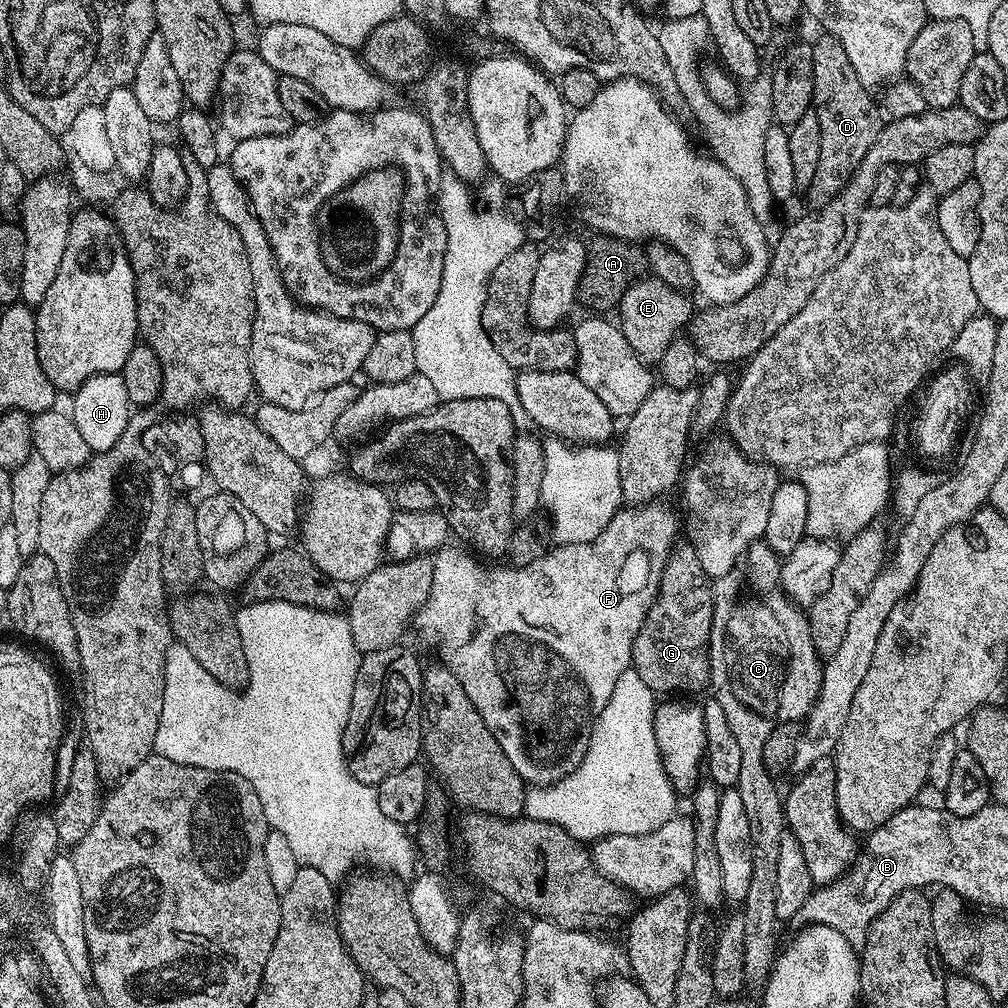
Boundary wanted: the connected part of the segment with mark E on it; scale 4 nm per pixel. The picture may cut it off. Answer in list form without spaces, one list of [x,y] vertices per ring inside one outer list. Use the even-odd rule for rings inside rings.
[[[641,278],[628,287],[626,294],[622,294],[618,305],[618,327],[626,342],[630,342],[630,350],[634,350],[634,354],[638,354],[638,358],[645,364],[659,365],[662,354],[666,354],[666,346],[670,346],[673,338],[683,333],[693,319],[694,311],[688,299],[685,293],[655,278]]]

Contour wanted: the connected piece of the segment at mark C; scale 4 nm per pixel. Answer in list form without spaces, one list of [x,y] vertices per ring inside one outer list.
[[[757,542],[749,546],[739,564],[714,584],[714,618],[710,630],[708,661],[712,667],[711,691],[714,698],[722,704],[726,719],[730,724],[735,740],[742,753],[742,767],[735,788],[742,794],[742,803],[746,818],[750,821],[750,842],[752,843],[752,861],[754,878],[750,878],[750,890],[742,905],[742,915],[746,926],[746,970],[745,981],[749,985],[764,986],[772,972],[778,955],[776,948],[776,927],[778,921],[774,910],[774,897],[778,894],[778,846],[786,834],[784,823],[784,802],[781,789],[776,789],[777,781],[768,773],[762,762],[762,746],[770,738],[770,730],[786,722],[803,721],[814,706],[818,692],[822,690],[824,664],[814,650],[810,638],[810,626],[805,609],[791,600],[780,586],[781,557],[769,544]]]

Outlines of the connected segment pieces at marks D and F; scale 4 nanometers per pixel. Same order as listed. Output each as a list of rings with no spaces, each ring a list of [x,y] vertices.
[[[820,34],[817,40],[811,41],[814,50],[814,94],[812,102],[818,118],[818,126],[822,130],[822,154],[818,154],[818,170],[814,173],[814,182],[806,190],[806,196],[812,203],[813,209],[821,208],[829,204],[831,200],[844,188],[844,183],[854,174],[854,170],[866,158],[866,150],[874,144],[882,127],[881,109],[872,101],[873,93],[858,82],[858,73],[854,70],[849,56],[846,54],[842,42],[838,38],[827,34]]]
[[[664,502],[624,506],[614,514],[614,518],[608,523],[606,530],[598,534],[598,538],[581,544],[556,544],[545,550],[538,558],[534,558],[534,562],[521,568],[511,566],[487,568],[486,565],[479,564],[484,562],[463,547],[460,549],[445,546],[435,553],[434,582],[430,586],[430,594],[426,602],[416,611],[414,632],[416,628],[421,642],[436,648],[437,654],[440,655],[437,656],[439,663],[446,665],[454,674],[454,678],[462,682],[462,690],[466,690],[470,702],[474,702],[474,710],[482,714],[482,722],[490,726],[494,738],[498,738],[498,746],[502,746],[502,754],[510,758],[510,766],[514,766],[514,770],[524,780],[525,785],[557,784],[582,762],[592,737],[592,725],[602,714],[606,702],[610,702],[610,694],[614,694],[614,686],[618,686],[618,678],[622,678],[624,671],[632,666],[634,638],[638,638],[638,630],[642,630],[642,622],[656,600],[662,582],[662,572],[678,540],[676,520],[678,524],[677,513],[675,516]]]

